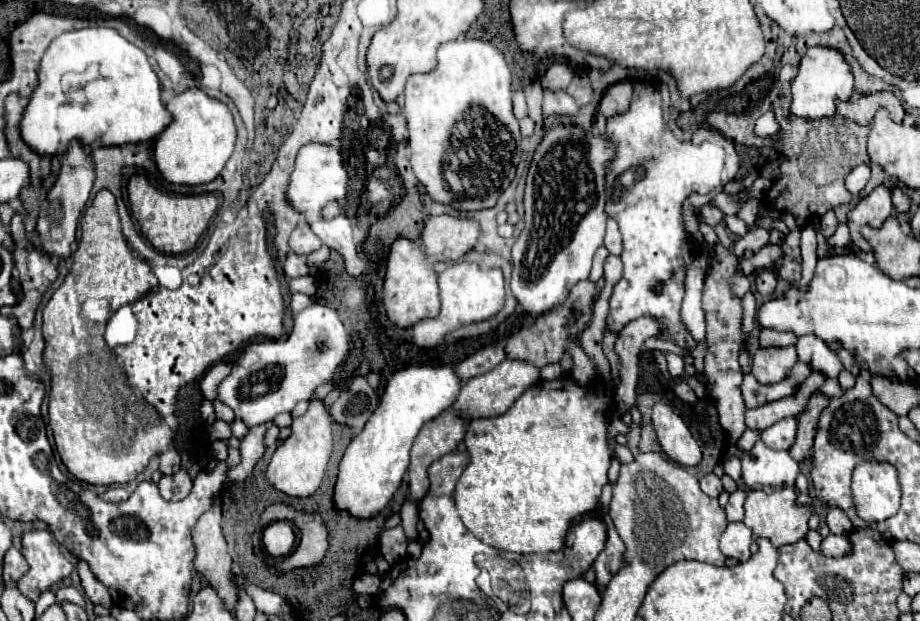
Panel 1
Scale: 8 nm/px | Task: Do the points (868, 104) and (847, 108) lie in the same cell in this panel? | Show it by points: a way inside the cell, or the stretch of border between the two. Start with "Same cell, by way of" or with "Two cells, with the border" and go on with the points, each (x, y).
Same cell, by way of (858, 111)

